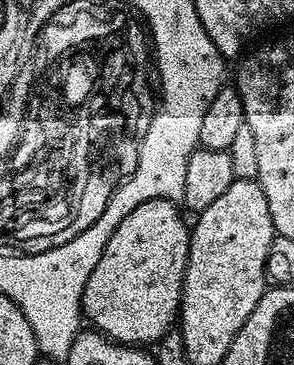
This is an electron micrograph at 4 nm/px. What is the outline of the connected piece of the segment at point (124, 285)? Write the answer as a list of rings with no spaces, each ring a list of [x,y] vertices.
[[[148,198],[140,202],[120,226],[116,226],[112,238],[108,238],[108,246],[104,246],[96,262],[96,270],[88,274],[88,282],[82,291],[82,315],[93,331],[101,332],[118,344],[151,346],[173,324],[175,327],[182,306],[182,283],[188,266],[191,229],[177,207],[179,205],[170,198]]]

